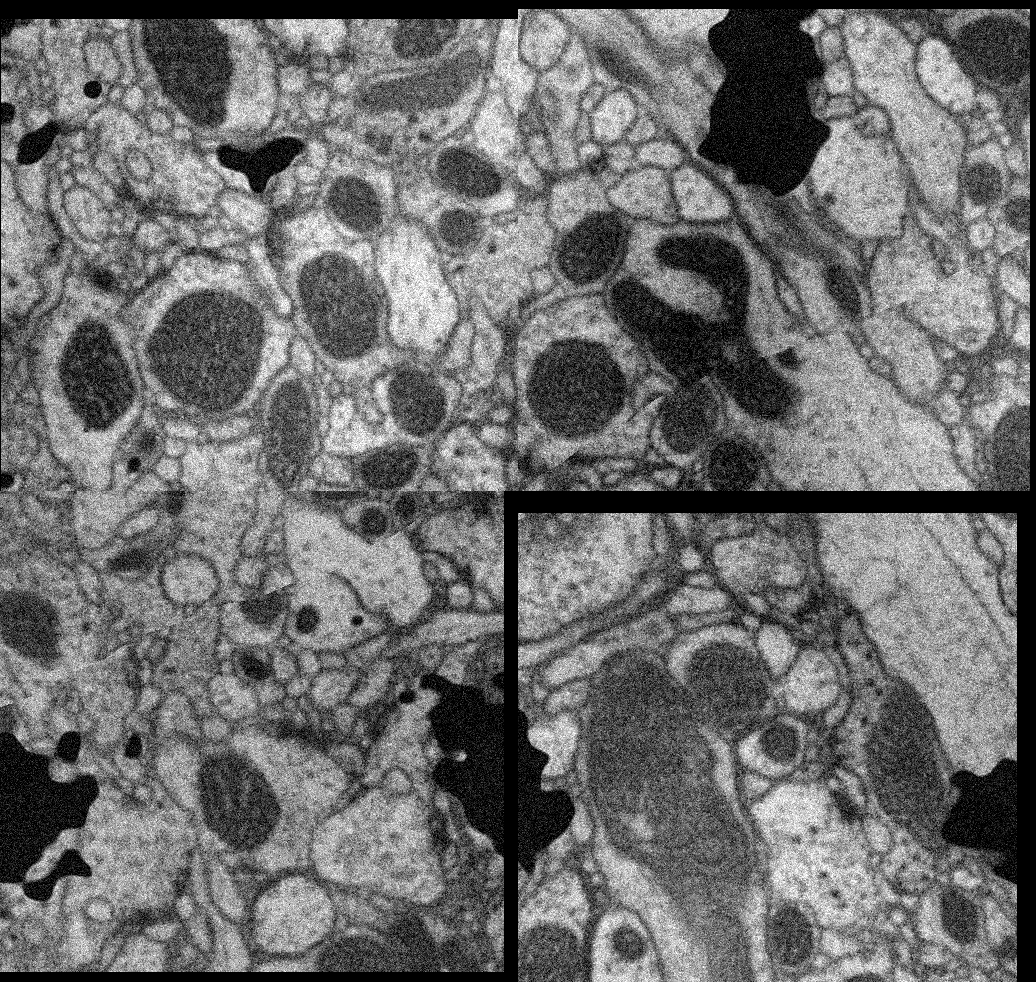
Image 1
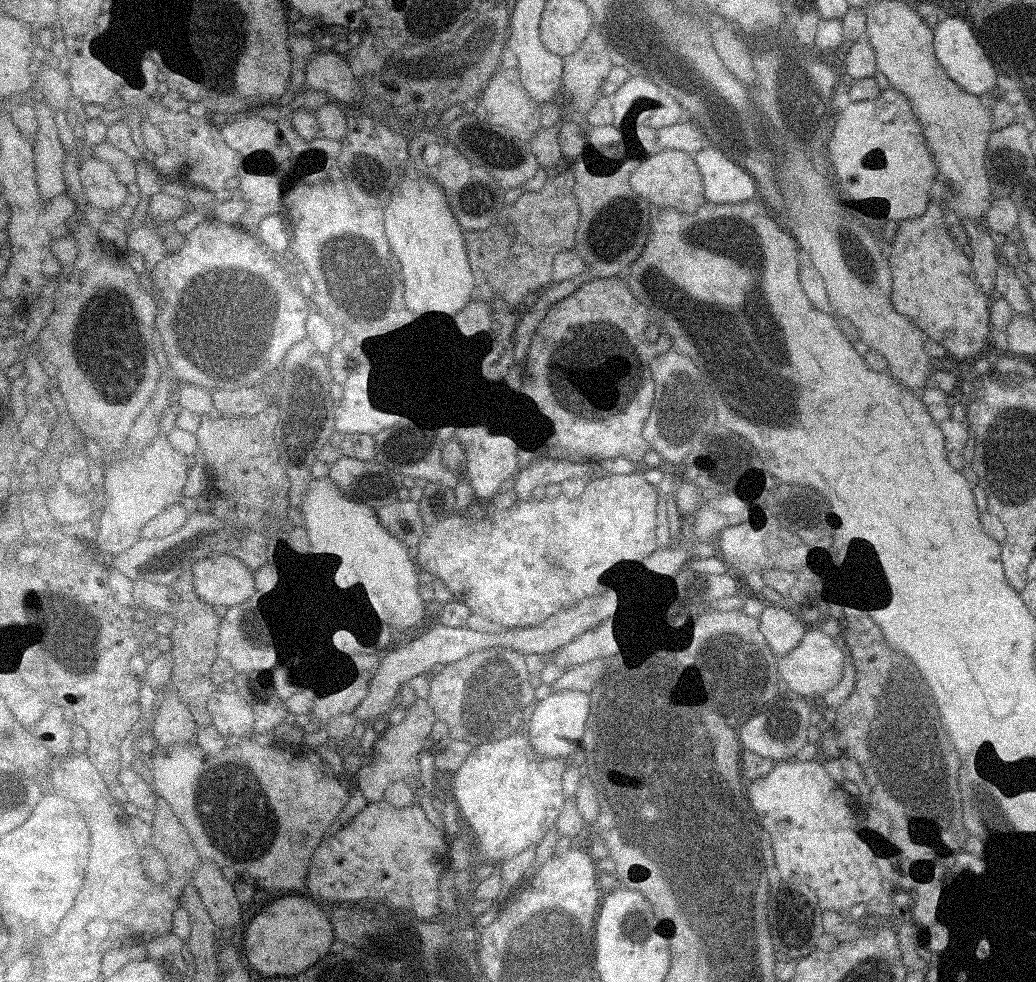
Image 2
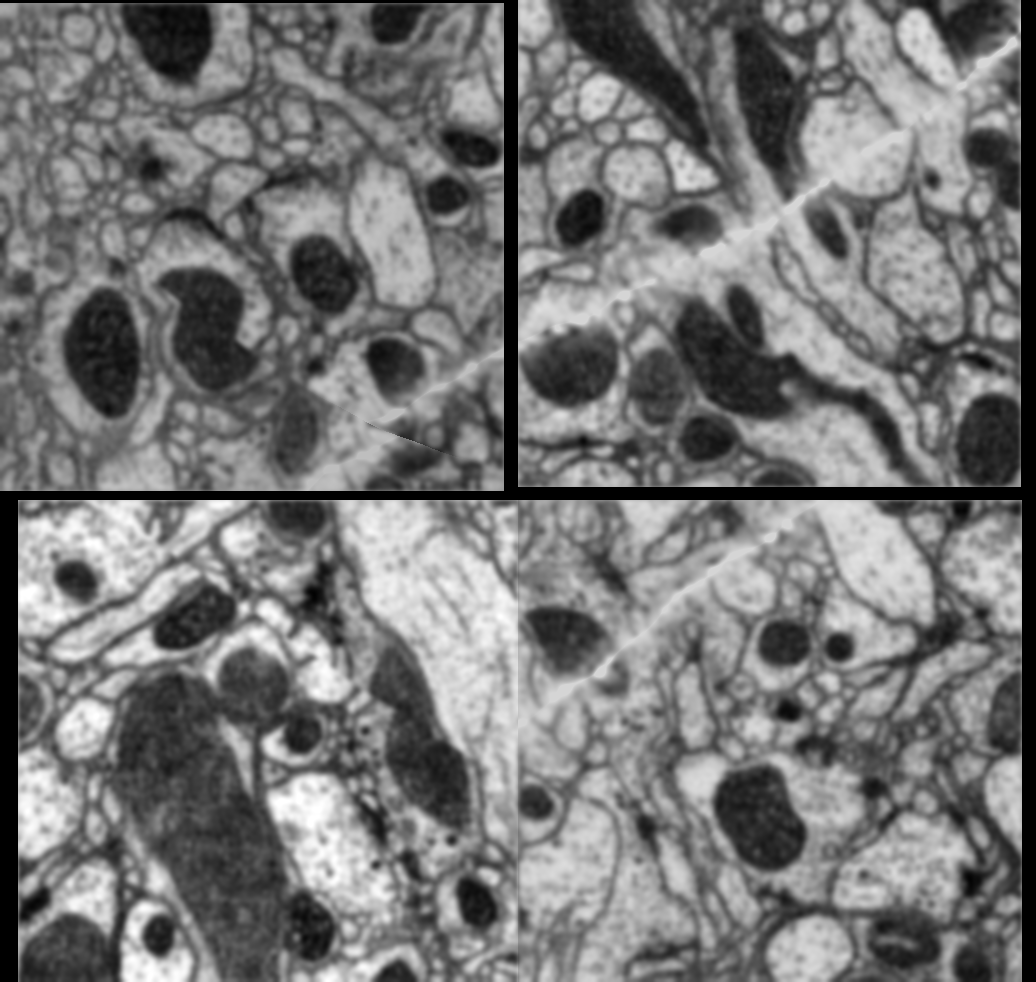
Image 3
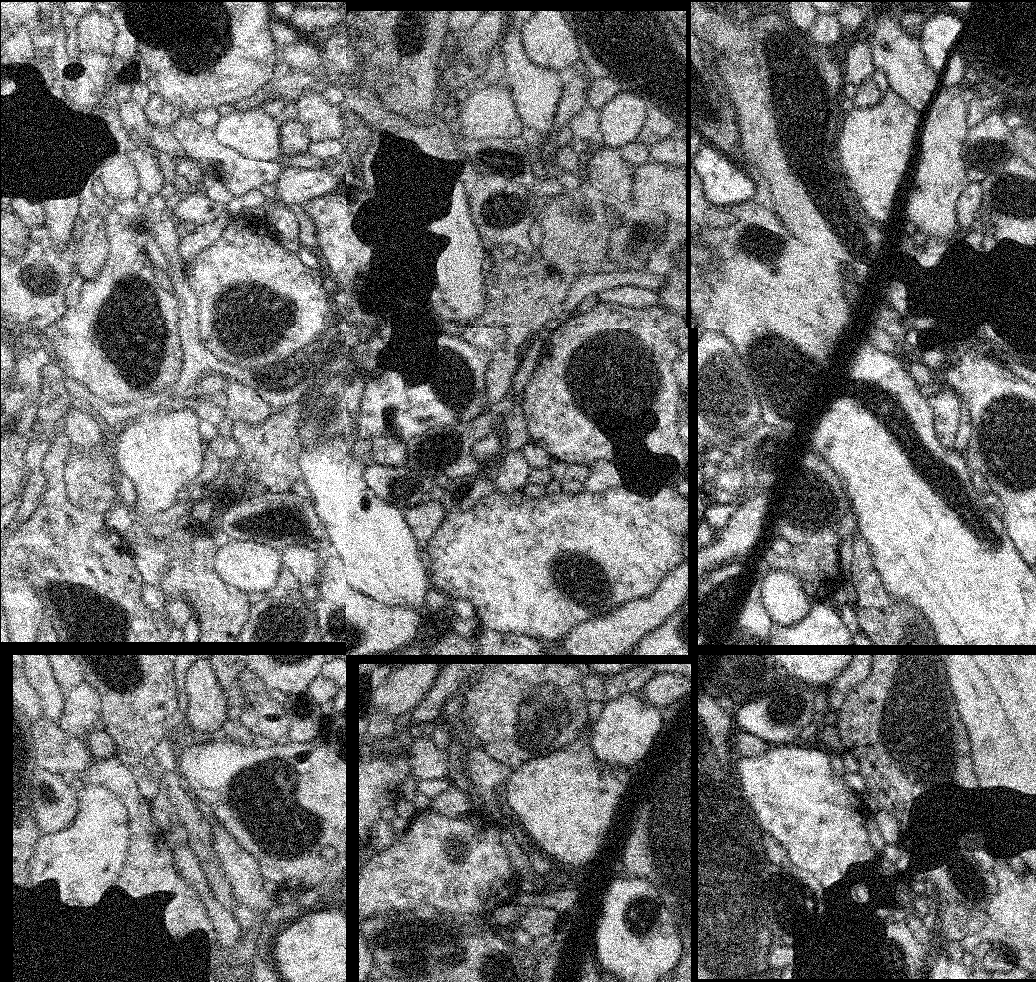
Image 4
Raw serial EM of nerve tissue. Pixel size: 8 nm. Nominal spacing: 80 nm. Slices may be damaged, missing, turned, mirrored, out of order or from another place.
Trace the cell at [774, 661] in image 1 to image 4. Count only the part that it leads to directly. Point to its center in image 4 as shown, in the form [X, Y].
[782, 593]

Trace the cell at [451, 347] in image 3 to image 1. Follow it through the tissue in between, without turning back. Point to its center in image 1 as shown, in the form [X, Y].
[458, 356]

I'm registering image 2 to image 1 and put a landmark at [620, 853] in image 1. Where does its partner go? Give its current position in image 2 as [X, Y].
[624, 839]

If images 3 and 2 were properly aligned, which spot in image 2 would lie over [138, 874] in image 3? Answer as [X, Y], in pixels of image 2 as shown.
[618, 861]

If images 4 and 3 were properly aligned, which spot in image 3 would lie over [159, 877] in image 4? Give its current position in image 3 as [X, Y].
[650, 884]

